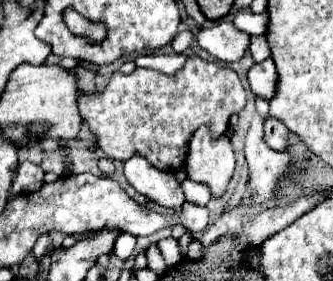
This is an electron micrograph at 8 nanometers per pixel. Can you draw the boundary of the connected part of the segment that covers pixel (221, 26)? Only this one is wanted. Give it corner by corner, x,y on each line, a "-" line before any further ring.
231,21
219,22
216,25
208,29
200,29
196,33
198,45
224,63
240,61
249,48
250,35
233,29

